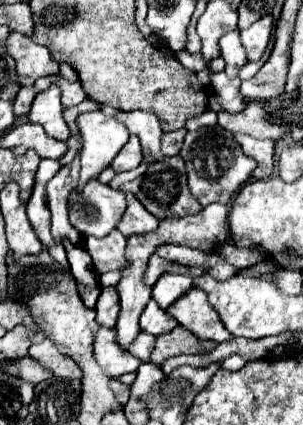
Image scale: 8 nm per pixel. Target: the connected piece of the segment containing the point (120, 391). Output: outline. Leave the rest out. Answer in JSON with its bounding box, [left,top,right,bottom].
[110,381,130,405]

